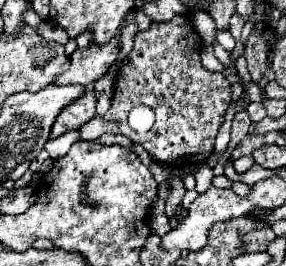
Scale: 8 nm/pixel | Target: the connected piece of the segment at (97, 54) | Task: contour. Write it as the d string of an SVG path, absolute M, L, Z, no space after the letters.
M121 29L117 31L117 37L105 45L89 45L83 49L77 49L71 55L71 67L63 75L55 79L57 85L89 85L91 81L105 75L105 71L115 63L119 53L119 37Z

